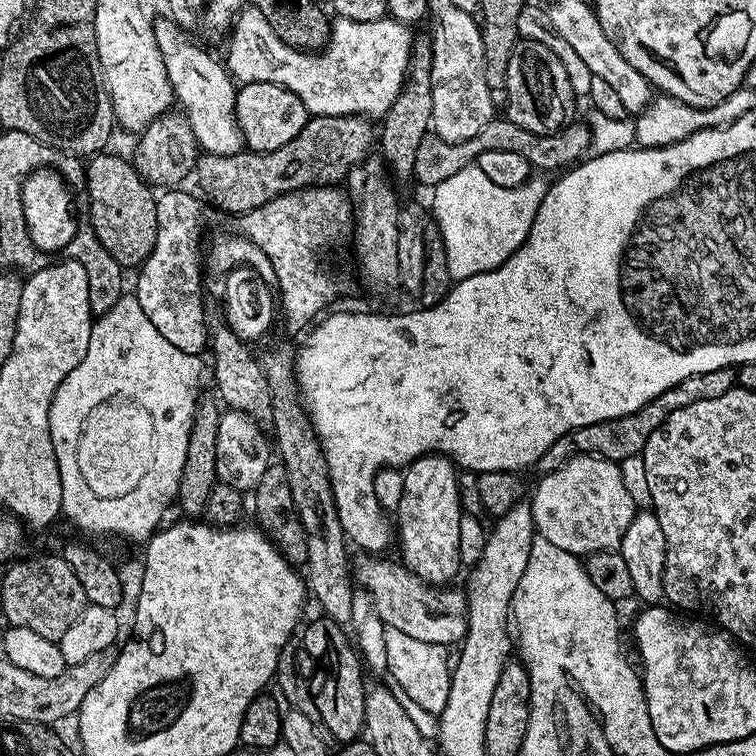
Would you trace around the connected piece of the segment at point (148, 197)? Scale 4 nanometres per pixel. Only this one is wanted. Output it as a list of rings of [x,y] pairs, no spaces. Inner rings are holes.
[[[112,150],[93,155],[87,161],[86,169],[88,216],[92,219],[89,220],[90,227],[98,242],[106,246],[110,258],[114,258],[121,268],[139,269],[150,250],[154,250],[154,242],[158,238],[158,210],[153,189],[148,181],[141,178],[131,159],[123,160]]]

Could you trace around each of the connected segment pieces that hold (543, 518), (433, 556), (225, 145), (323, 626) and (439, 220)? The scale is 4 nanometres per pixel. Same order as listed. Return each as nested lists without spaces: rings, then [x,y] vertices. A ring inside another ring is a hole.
[[[569,456],[558,470],[539,477],[540,485],[530,497],[532,517],[539,536],[581,558],[594,552],[619,549],[626,526],[637,514],[634,499],[622,482],[619,463],[602,456]]]
[[[439,454],[419,456],[404,472],[402,502],[398,502],[394,513],[398,544],[400,540],[399,559],[409,572],[428,584],[447,585],[455,581],[452,579],[456,571],[462,568],[458,558],[458,522],[462,509],[457,475],[457,465]]]
[[[165,18],[155,21],[158,47],[165,59],[166,74],[169,75],[175,103],[188,117],[190,128],[194,130],[196,143],[207,155],[229,156],[241,151],[246,141],[236,121],[237,85],[227,67],[220,64],[204,48],[188,41],[189,36],[175,20]]]
[[[327,618],[319,619],[305,630],[304,648],[316,660],[320,660],[324,656],[324,664],[328,667],[328,677],[325,678],[324,685],[320,689],[317,687],[314,692],[318,714],[320,715],[320,724],[323,731],[333,741],[336,739],[336,742],[340,744],[348,744],[352,740],[361,739],[364,732],[366,683],[364,684],[363,678],[360,677],[362,657],[354,647],[349,633],[341,625]]]
[[[467,164],[465,168],[458,170],[458,174],[453,174],[451,178],[446,178],[446,182],[431,189],[432,212],[436,215],[433,216],[434,222],[440,228],[442,242],[446,242],[446,266],[453,281],[465,280],[474,274],[482,274],[502,266],[502,262],[506,262],[506,258],[510,258],[510,254],[514,254],[514,250],[518,250],[518,246],[526,242],[546,191],[546,184],[536,179],[528,179],[521,188],[503,188],[490,182],[490,178],[486,178],[486,174],[482,174],[482,170],[475,164]]]

